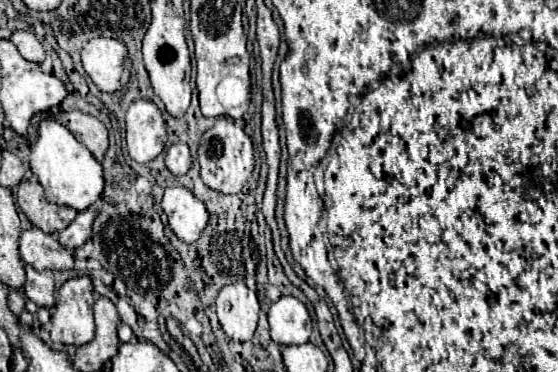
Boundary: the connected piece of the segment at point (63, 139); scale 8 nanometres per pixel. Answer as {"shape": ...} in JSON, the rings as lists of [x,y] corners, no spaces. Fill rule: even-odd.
{"shape":[[[42,120],[38,130],[38,142],[30,154],[30,168],[38,176],[38,182],[44,188],[44,196],[50,204],[68,206],[76,212],[90,208],[102,194],[104,176],[100,162],[88,152],[84,144],[80,144],[70,130],[66,130],[56,120]]]}

